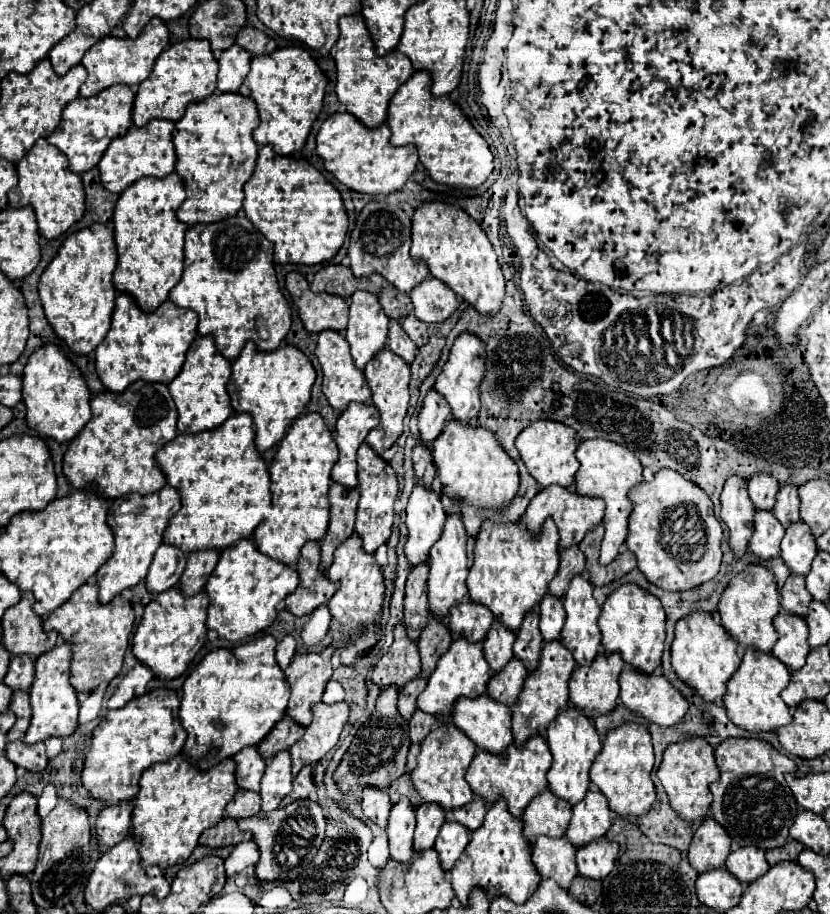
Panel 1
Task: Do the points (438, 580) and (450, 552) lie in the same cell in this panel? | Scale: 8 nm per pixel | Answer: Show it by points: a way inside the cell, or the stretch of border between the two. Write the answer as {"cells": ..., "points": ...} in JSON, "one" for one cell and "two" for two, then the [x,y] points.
{"cells":"one","points":[[445,565]]}

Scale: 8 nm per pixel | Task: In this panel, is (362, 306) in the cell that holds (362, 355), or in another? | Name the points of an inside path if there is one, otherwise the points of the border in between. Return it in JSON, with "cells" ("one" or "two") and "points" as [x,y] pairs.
{"cells":"one","points":[[372,331]]}

